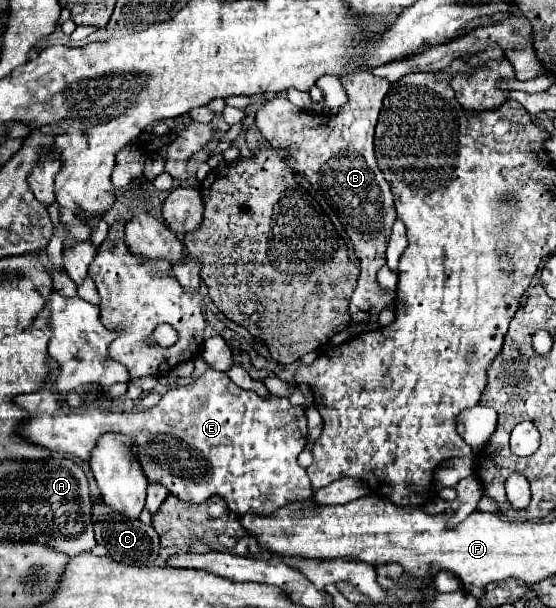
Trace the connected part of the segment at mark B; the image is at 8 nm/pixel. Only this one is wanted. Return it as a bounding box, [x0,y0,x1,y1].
[255,71,397,345]

